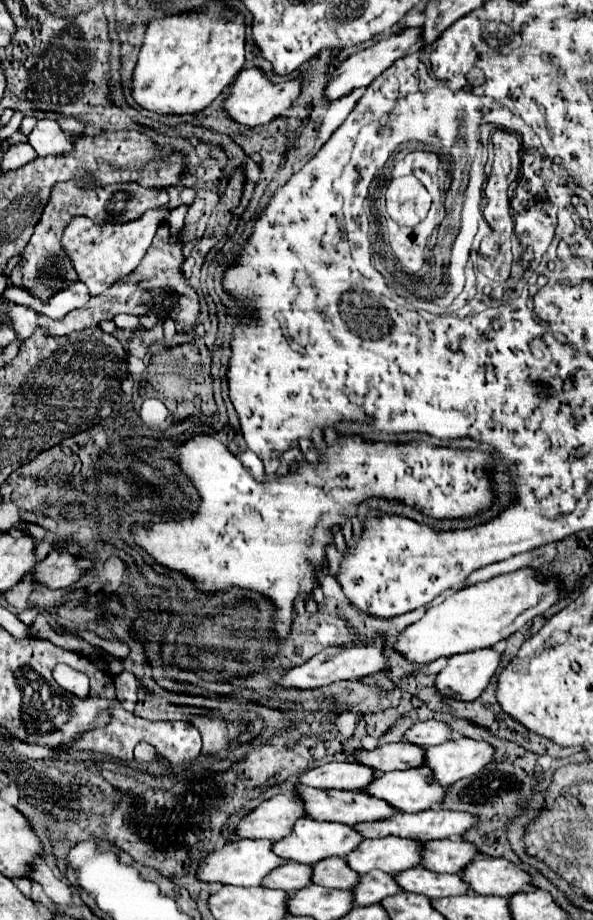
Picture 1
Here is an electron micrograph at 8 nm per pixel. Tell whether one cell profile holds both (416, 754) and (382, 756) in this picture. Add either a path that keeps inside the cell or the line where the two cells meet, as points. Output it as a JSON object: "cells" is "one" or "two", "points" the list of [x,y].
{"cells":"one","points":[[399,754]]}

